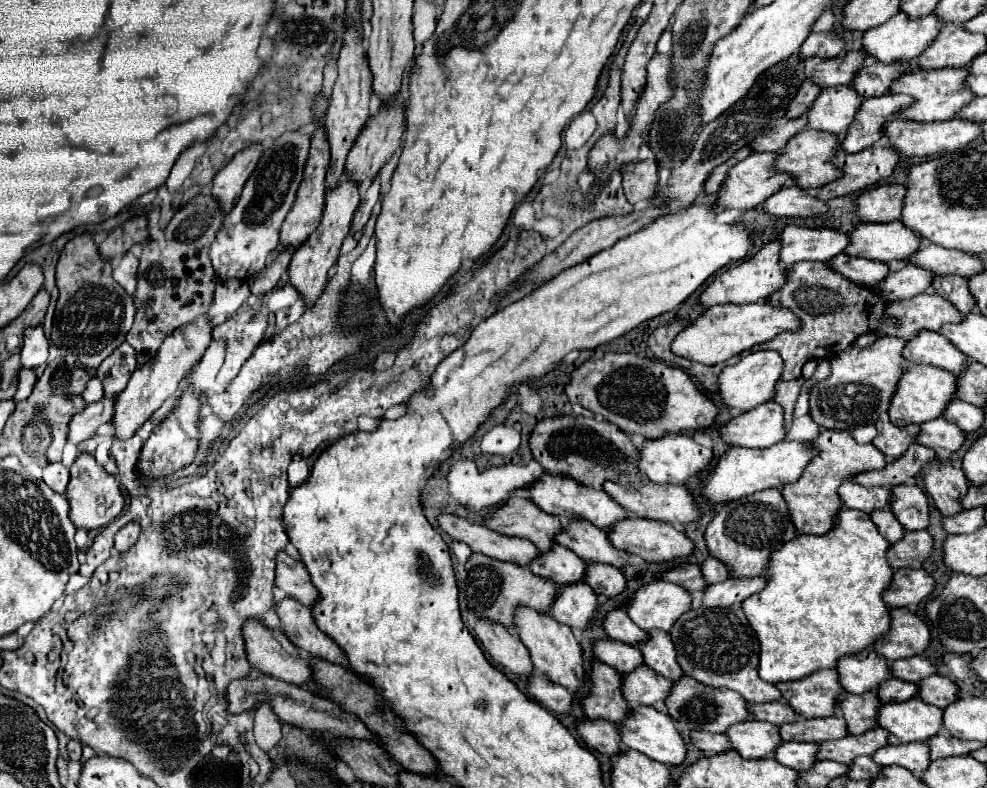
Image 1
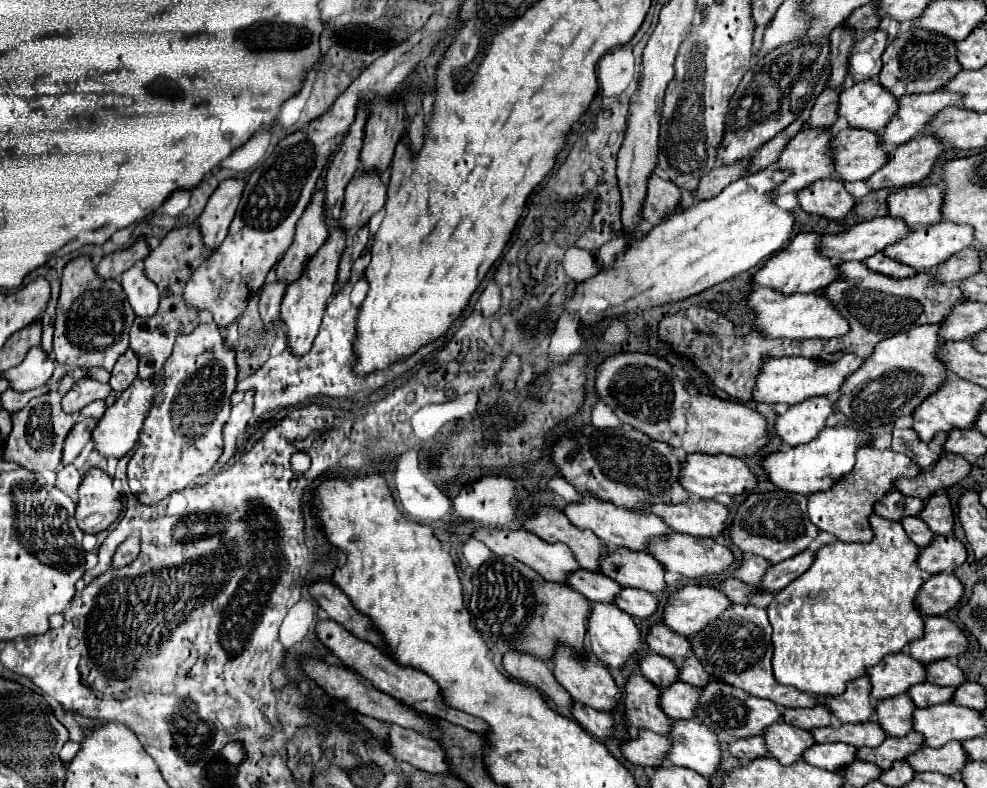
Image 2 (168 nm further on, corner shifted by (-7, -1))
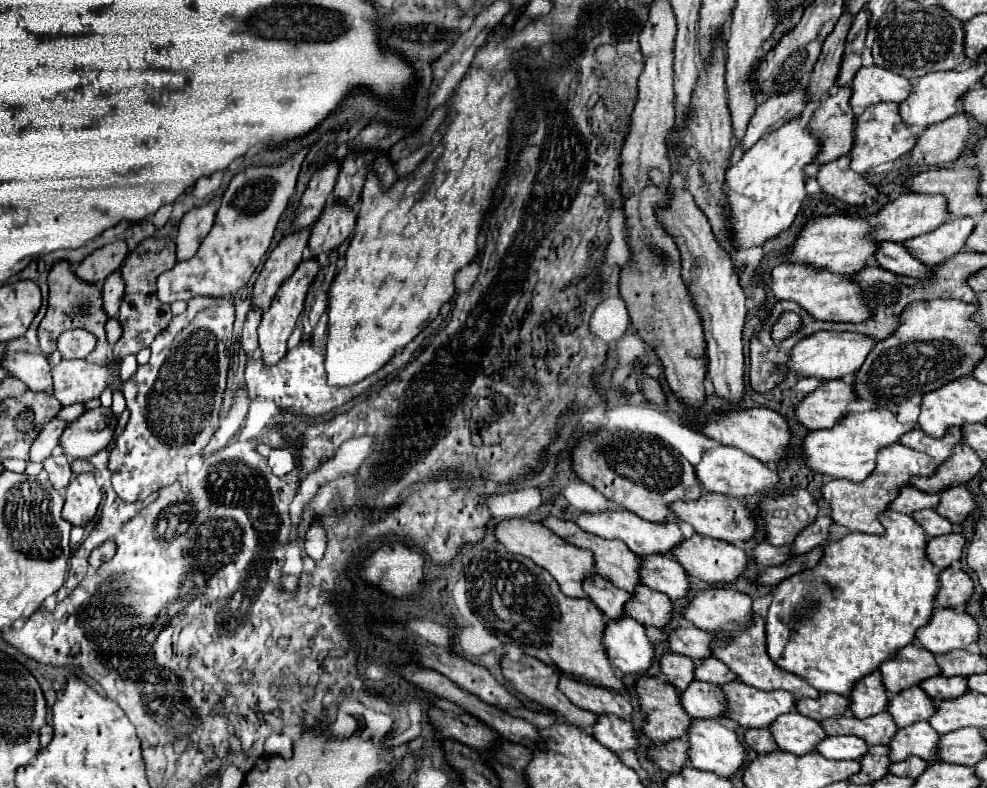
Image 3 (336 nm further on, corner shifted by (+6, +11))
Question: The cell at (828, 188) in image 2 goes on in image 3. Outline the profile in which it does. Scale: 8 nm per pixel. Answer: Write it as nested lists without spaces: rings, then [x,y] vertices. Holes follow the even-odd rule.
[[[844,155],[818,169],[816,181],[822,187],[822,193],[832,195],[832,197],[836,197],[844,203],[852,203],[852,205],[860,205],[868,197],[874,199],[878,195],[874,185],[870,185],[862,175],[854,173],[848,167],[848,163],[850,163],[850,157]]]

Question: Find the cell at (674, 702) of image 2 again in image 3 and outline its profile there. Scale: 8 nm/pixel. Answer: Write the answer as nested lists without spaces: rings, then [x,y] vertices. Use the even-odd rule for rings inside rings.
[[[692,681],[682,693],[680,701],[684,711],[692,719],[706,719],[706,717],[720,717],[726,703],[722,693],[716,685],[704,683],[704,681]]]

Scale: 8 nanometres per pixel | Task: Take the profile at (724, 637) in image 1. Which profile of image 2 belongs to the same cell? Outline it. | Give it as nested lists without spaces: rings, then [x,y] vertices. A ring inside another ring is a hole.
[[[733,605],[731,611],[725,611],[715,623],[709,623],[707,629],[699,631],[699,635],[689,637],[697,659],[707,667],[707,671],[729,685],[735,685],[743,691],[749,691],[755,697],[771,699],[779,703],[779,707],[815,707],[819,699],[813,695],[803,695],[803,691],[795,691],[793,687],[777,683],[771,669],[773,641],[771,641],[771,623],[767,619],[767,611],[753,605]]]

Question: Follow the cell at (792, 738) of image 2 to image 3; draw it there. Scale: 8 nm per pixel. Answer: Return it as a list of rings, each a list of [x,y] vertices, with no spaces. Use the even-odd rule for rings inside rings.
[[[790,711],[790,715],[780,715],[770,727],[776,747],[792,755],[804,755],[814,751],[814,747],[826,737],[818,721]]]

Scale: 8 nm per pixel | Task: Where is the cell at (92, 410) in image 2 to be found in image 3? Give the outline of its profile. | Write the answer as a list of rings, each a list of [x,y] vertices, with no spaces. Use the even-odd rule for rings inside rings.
[[[74,403],[74,405],[70,405],[70,407],[62,407],[62,409],[60,409],[60,413],[58,413],[58,417],[70,423],[70,421],[78,419],[84,411],[86,411],[86,407],[84,407],[82,403]]]

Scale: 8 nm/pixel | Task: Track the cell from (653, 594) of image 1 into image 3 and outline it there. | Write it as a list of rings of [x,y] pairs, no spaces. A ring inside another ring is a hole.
[[[716,587],[698,591],[684,607],[682,617],[704,631],[720,629],[726,621],[748,623],[752,617],[752,601],[736,589]]]

